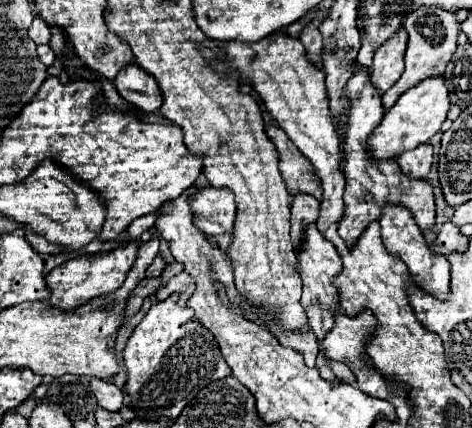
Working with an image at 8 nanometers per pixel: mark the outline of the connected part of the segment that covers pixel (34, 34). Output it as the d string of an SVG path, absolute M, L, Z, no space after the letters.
M34 17L34 21L32 21L32 25L30 25L28 33L30 33L30 37L34 39L34 43L36 43L36 45L48 43L48 41L50 41L50 37L52 37L50 27L48 27L40 17Z

